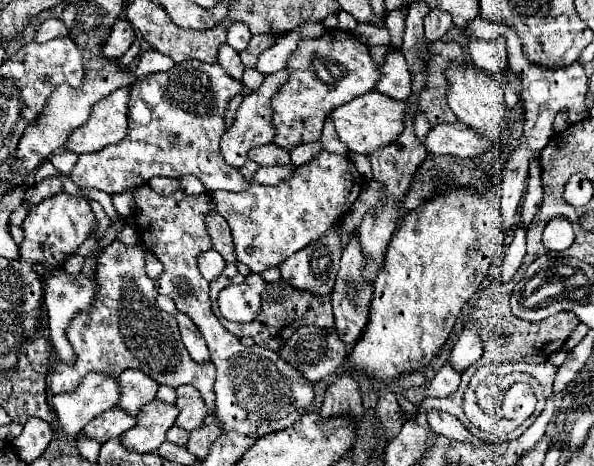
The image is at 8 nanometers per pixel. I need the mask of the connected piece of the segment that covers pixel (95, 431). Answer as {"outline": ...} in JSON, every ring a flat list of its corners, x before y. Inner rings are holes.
{"outline":[[113,407,101,415,97,415,97,419,93,419,89,425,85,425,83,433,89,439,95,439,99,443,105,443,111,437,123,435,129,427,133,427,133,423,137,423,137,419,125,411,121,411,119,407]]}

